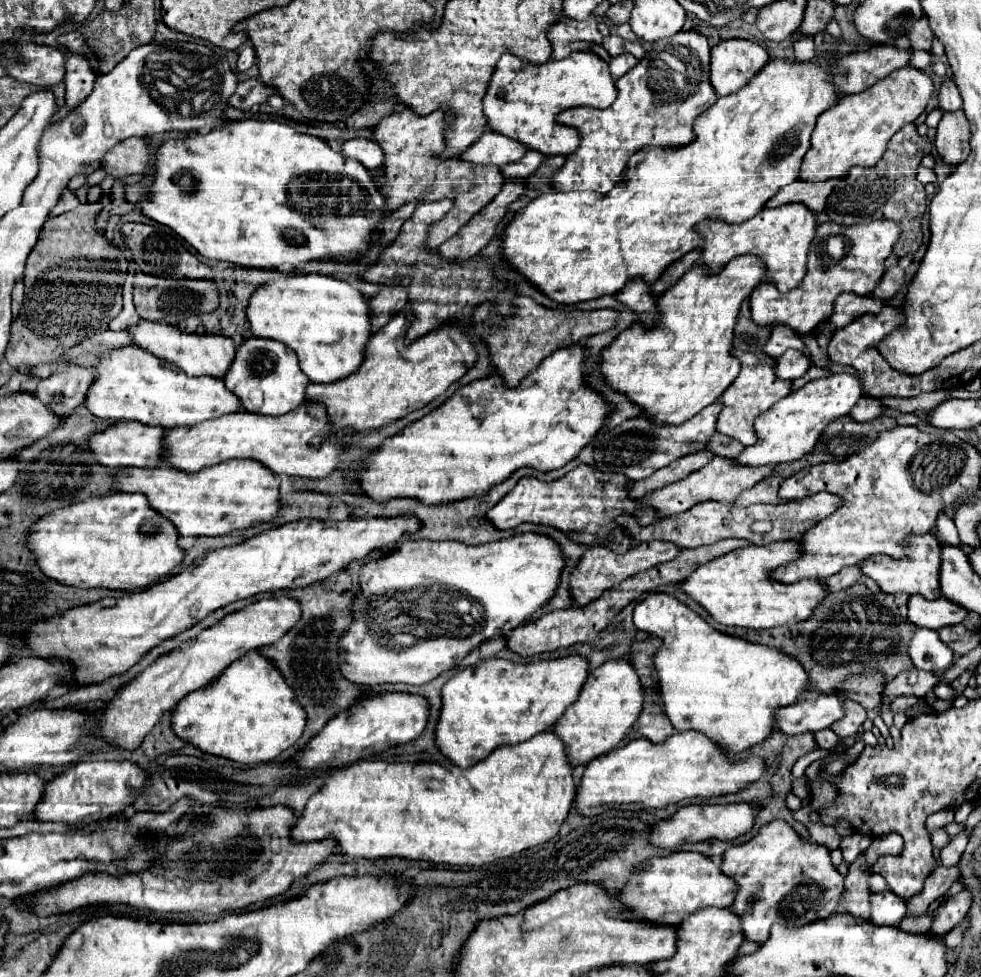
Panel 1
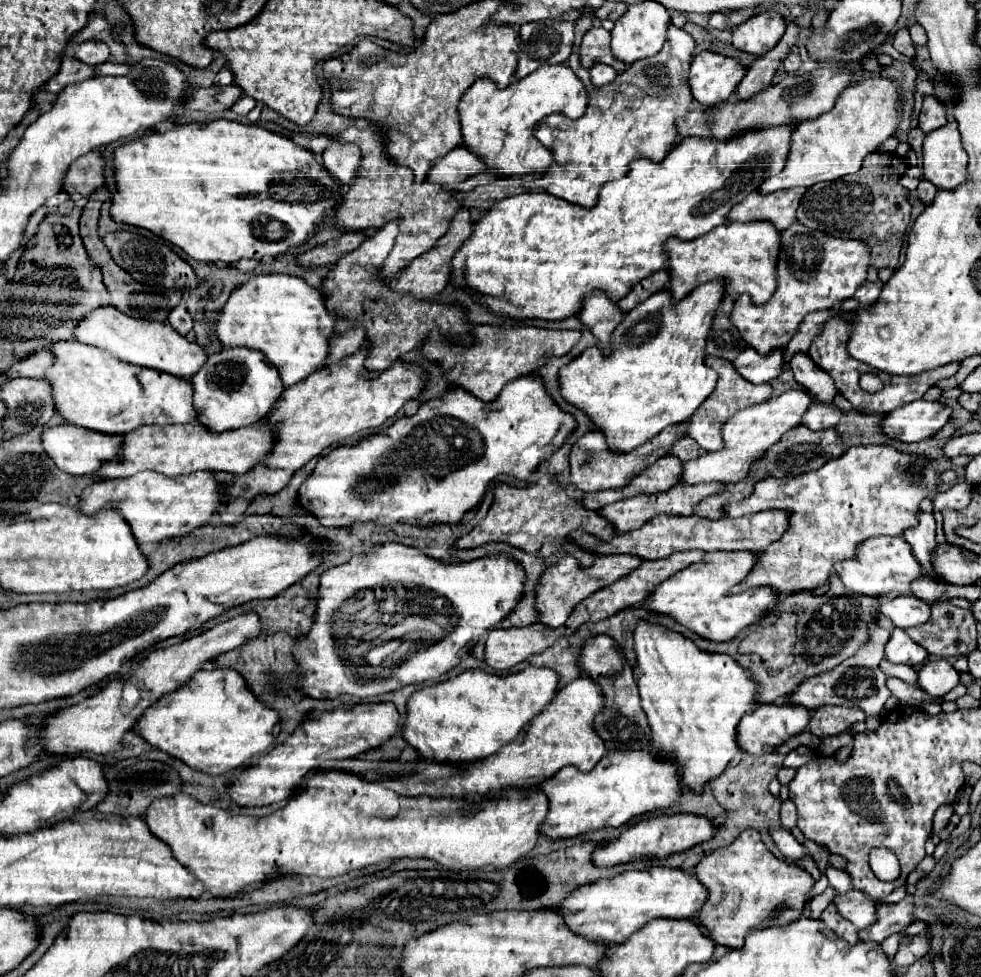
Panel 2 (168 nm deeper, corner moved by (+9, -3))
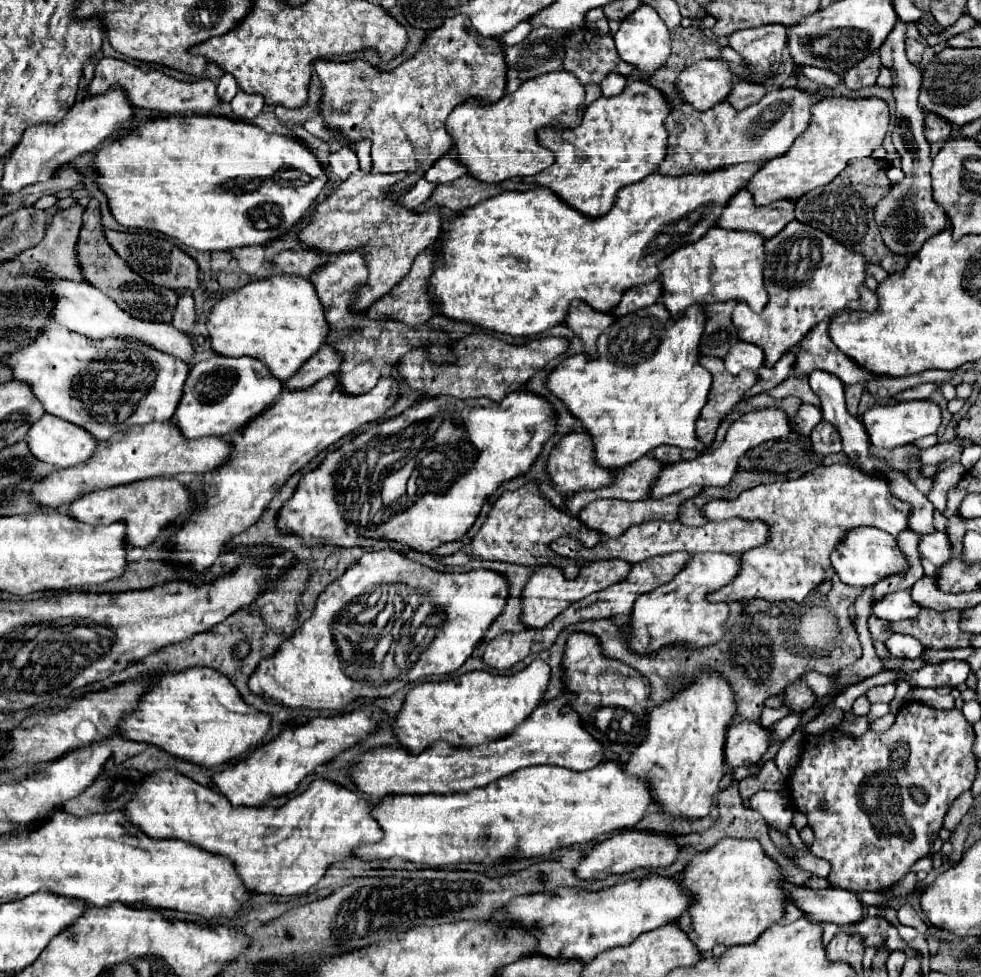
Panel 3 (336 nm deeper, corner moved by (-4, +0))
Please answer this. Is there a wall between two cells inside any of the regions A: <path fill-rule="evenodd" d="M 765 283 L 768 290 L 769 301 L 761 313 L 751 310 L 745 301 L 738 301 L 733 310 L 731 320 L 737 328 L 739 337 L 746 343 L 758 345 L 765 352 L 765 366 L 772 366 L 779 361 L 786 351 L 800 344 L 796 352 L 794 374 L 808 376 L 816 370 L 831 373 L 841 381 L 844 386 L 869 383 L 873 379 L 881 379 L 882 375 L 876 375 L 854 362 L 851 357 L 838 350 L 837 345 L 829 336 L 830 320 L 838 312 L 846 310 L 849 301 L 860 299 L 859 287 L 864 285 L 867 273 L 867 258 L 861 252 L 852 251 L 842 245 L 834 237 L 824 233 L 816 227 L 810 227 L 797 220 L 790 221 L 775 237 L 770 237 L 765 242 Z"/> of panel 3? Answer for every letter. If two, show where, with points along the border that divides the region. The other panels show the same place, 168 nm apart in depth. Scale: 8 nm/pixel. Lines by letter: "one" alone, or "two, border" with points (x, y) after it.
A: two, border (829, 322), (822, 320), (816, 324), (800, 340), (800, 343)

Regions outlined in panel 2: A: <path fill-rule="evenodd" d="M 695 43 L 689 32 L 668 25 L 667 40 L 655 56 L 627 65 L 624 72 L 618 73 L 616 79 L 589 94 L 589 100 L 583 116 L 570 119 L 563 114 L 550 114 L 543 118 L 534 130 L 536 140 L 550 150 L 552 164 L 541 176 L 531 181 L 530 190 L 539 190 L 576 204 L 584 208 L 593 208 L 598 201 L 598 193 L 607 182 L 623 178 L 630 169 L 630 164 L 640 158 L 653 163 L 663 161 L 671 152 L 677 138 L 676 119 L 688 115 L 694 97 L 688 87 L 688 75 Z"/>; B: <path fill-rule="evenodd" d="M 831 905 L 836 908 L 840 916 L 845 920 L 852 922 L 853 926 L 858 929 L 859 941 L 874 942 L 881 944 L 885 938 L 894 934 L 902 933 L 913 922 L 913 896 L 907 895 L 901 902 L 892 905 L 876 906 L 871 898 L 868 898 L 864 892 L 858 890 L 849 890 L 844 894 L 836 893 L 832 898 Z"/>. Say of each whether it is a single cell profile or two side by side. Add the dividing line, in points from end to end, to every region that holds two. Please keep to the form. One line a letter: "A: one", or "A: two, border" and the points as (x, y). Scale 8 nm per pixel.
A: one
B: two, border (877, 907), (875, 909), (875, 921), (870, 926), (858, 930)

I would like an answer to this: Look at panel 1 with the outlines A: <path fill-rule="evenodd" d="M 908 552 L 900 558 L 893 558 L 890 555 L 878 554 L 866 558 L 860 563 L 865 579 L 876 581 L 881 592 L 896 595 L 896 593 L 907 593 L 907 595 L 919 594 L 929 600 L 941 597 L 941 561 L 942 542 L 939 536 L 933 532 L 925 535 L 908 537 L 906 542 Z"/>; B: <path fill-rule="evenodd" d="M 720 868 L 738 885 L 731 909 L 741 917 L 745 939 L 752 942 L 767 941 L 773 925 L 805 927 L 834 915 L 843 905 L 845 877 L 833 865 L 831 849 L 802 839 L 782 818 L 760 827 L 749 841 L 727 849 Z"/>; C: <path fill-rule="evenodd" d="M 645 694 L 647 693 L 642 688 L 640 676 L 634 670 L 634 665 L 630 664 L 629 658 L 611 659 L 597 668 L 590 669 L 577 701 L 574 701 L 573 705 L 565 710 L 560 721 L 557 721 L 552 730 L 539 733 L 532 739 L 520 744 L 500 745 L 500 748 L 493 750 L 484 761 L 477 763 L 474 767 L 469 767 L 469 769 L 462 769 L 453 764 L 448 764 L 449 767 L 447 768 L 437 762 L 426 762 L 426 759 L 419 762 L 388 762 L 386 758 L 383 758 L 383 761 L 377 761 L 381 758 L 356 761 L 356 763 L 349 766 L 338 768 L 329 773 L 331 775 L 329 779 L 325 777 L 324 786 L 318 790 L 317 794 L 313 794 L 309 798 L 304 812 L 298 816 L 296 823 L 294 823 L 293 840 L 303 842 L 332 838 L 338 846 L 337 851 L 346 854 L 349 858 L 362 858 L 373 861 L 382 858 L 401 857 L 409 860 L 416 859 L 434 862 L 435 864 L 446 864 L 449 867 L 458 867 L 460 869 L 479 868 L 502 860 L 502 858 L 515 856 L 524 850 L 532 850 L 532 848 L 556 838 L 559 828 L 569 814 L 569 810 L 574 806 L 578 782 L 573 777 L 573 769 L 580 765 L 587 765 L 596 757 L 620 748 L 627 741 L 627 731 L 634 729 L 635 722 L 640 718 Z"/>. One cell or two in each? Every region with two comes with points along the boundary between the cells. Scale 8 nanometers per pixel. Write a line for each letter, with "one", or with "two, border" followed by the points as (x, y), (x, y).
A: one
B: one
C: two, border (551, 730), (564, 744), (566, 757), (573, 768)

